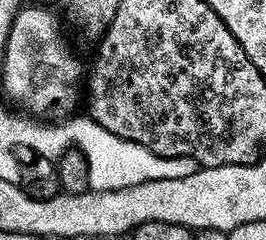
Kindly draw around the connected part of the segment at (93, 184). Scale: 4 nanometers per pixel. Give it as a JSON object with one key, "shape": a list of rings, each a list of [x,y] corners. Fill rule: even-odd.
{"shape":[[[86,120],[81,126],[79,140],[88,164],[88,184],[93,190],[112,191],[132,187],[150,180],[178,179],[190,176],[198,168],[192,158],[163,158],[140,144],[107,132],[98,123]]]}

